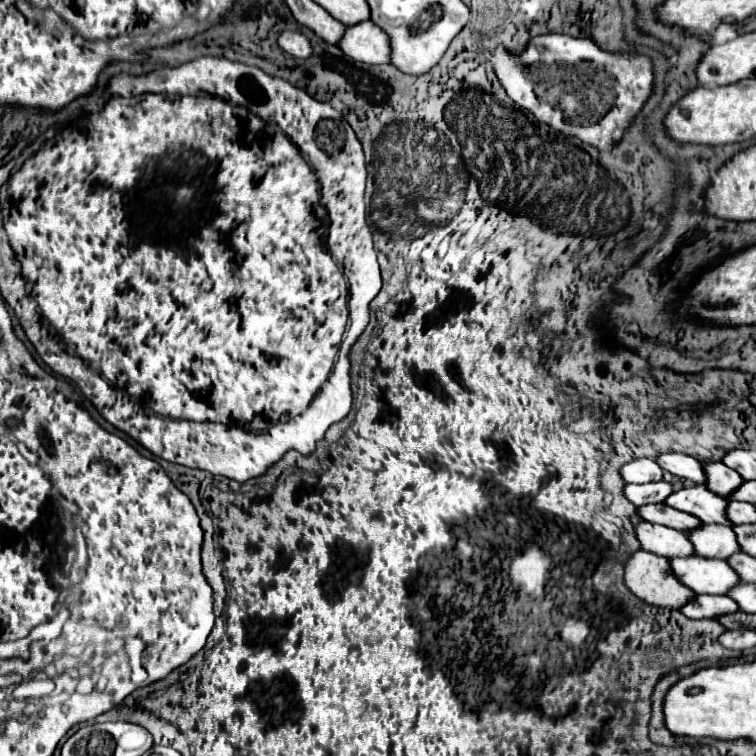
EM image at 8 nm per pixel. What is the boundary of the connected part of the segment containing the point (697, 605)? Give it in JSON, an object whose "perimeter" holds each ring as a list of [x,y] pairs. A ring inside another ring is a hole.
{"perimeter":[[[696,596],[694,602],[680,608],[686,618],[720,618],[724,614],[738,612],[738,604],[730,596]]]}

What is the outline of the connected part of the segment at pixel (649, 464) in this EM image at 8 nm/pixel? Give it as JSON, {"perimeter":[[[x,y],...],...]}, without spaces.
{"perimeter":[[[638,458],[638,460],[624,464],[620,474],[626,482],[634,482],[634,484],[662,480],[662,468],[654,460],[648,460],[648,458]]]}

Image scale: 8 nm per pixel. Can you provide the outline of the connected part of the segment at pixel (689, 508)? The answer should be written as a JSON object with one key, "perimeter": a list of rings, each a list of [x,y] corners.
{"perimeter":[[[692,486],[680,492],[672,492],[666,498],[666,504],[676,510],[694,514],[704,524],[726,524],[726,526],[732,524],[726,516],[728,500],[712,494],[706,486]]]}

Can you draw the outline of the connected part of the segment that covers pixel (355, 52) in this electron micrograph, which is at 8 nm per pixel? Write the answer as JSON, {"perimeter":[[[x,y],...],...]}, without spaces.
{"perimeter":[[[372,20],[346,28],[342,44],[338,44],[346,56],[364,64],[390,64],[390,38]]]}

